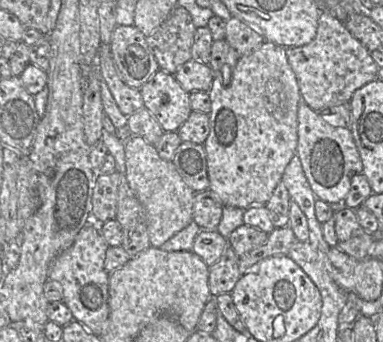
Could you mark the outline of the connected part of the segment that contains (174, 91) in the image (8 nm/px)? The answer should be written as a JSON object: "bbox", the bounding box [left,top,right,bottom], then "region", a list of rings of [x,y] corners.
{"bbox":[140,69,192,132],"region":[[[163,69],[140,88],[144,107],[157,119],[165,132],[178,131],[192,108],[190,92],[182,87],[174,74]]]}

